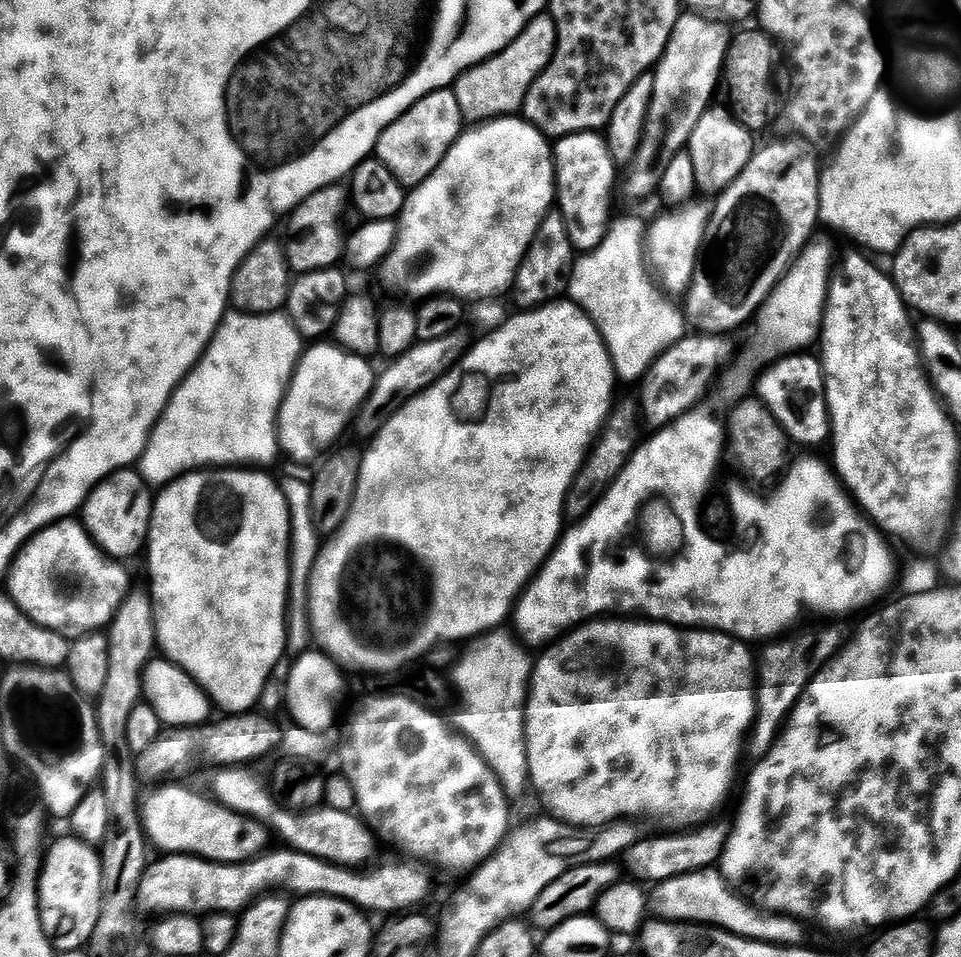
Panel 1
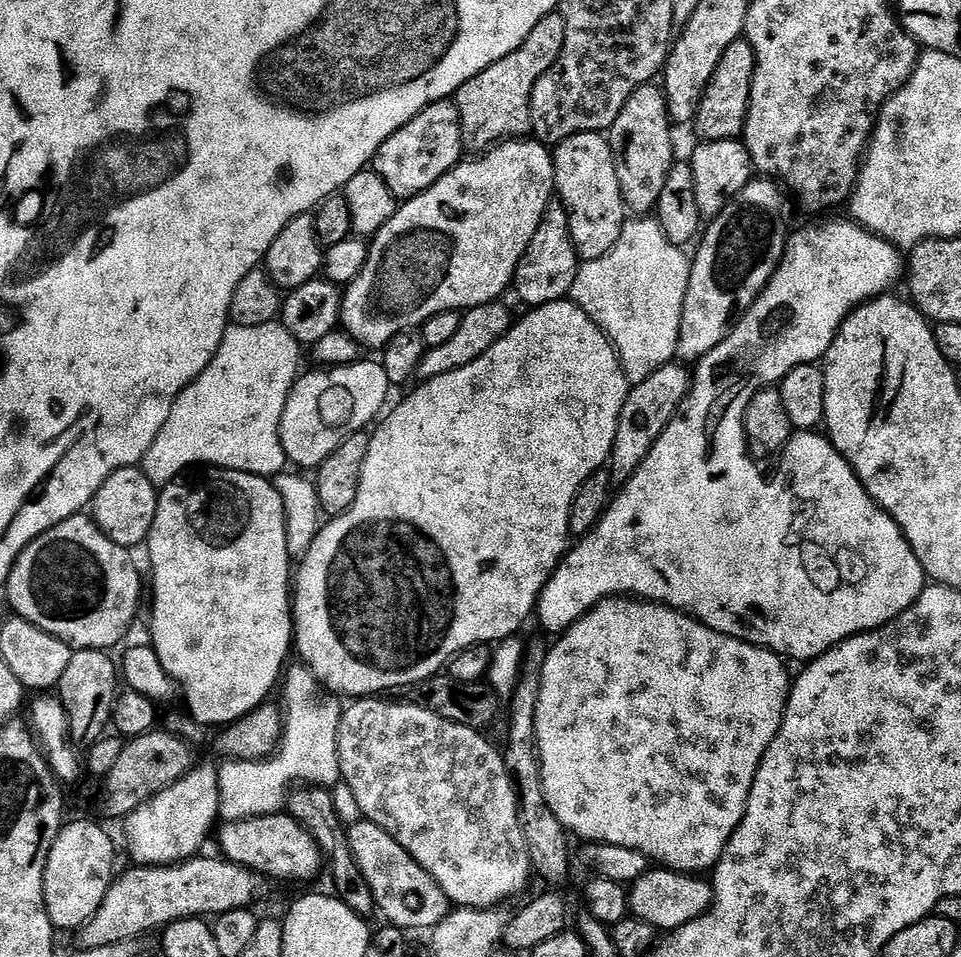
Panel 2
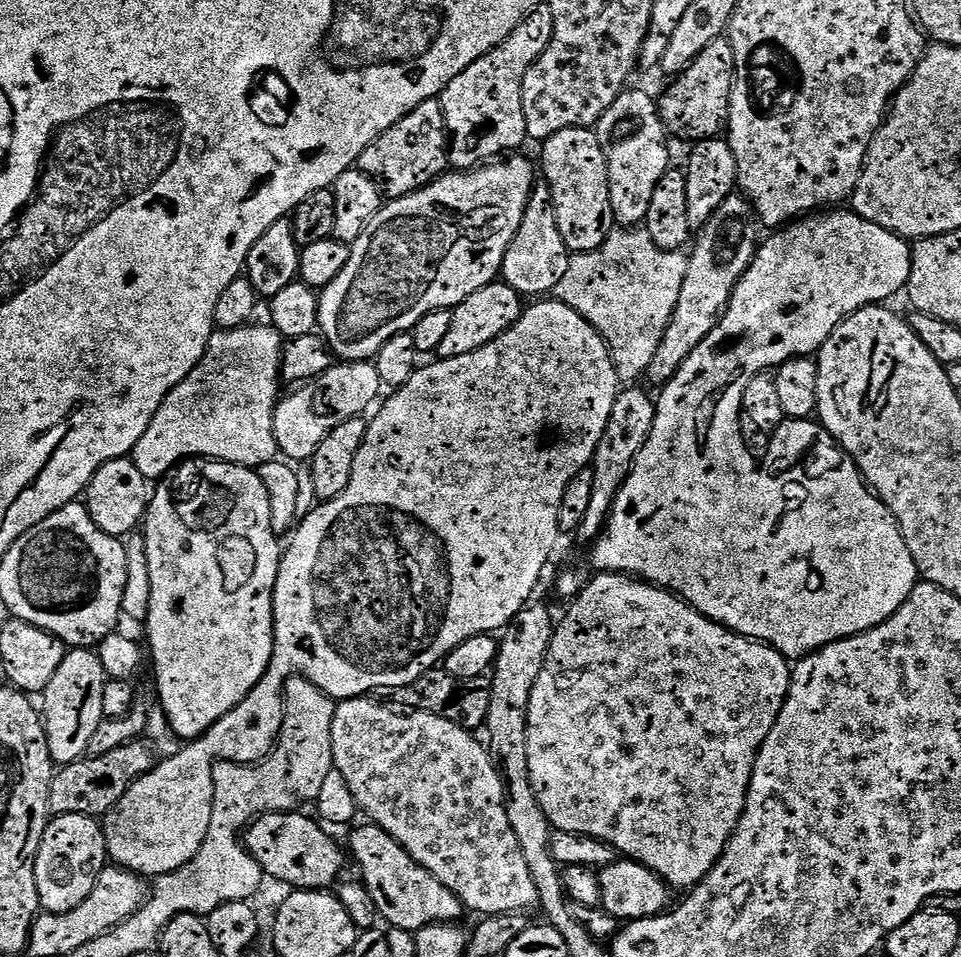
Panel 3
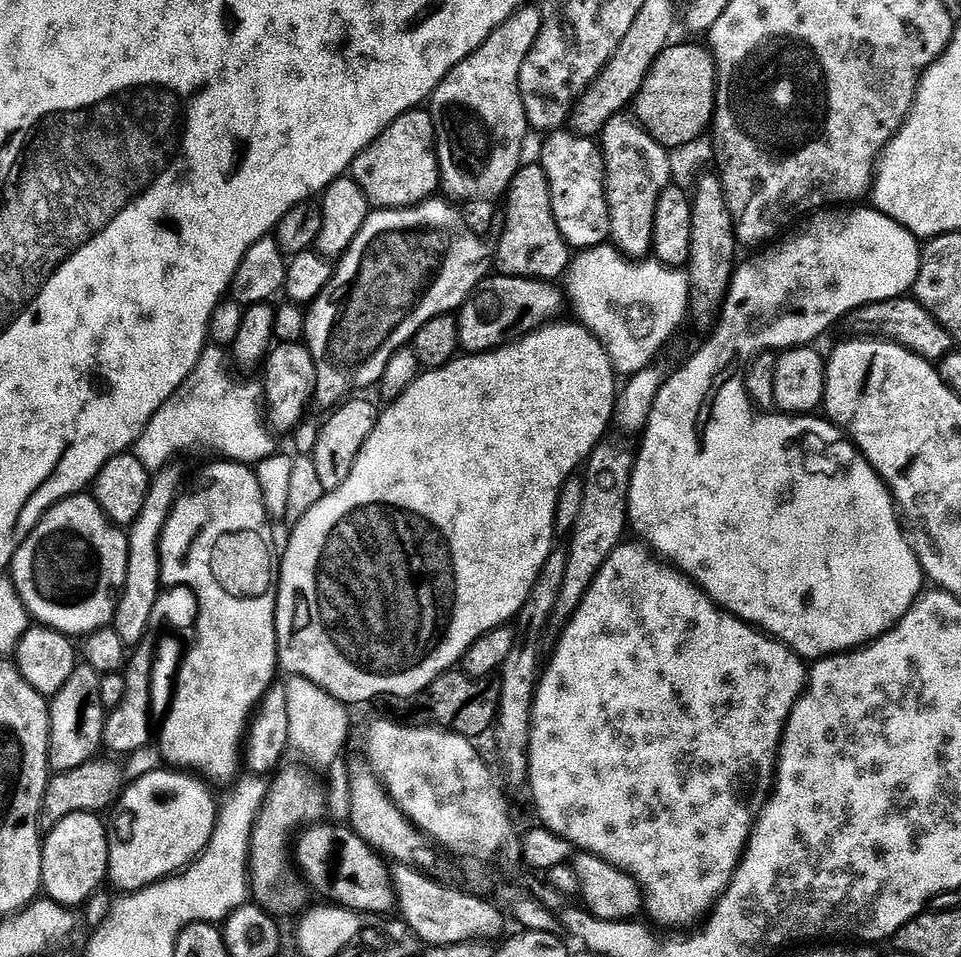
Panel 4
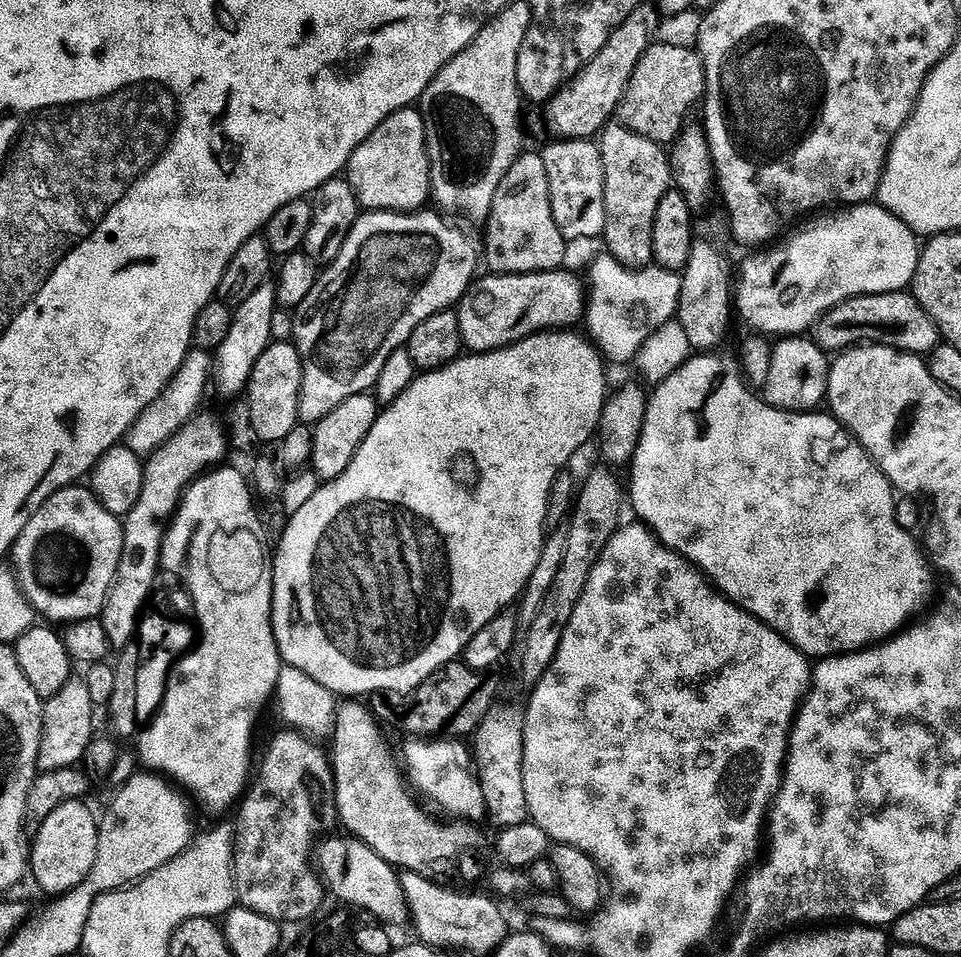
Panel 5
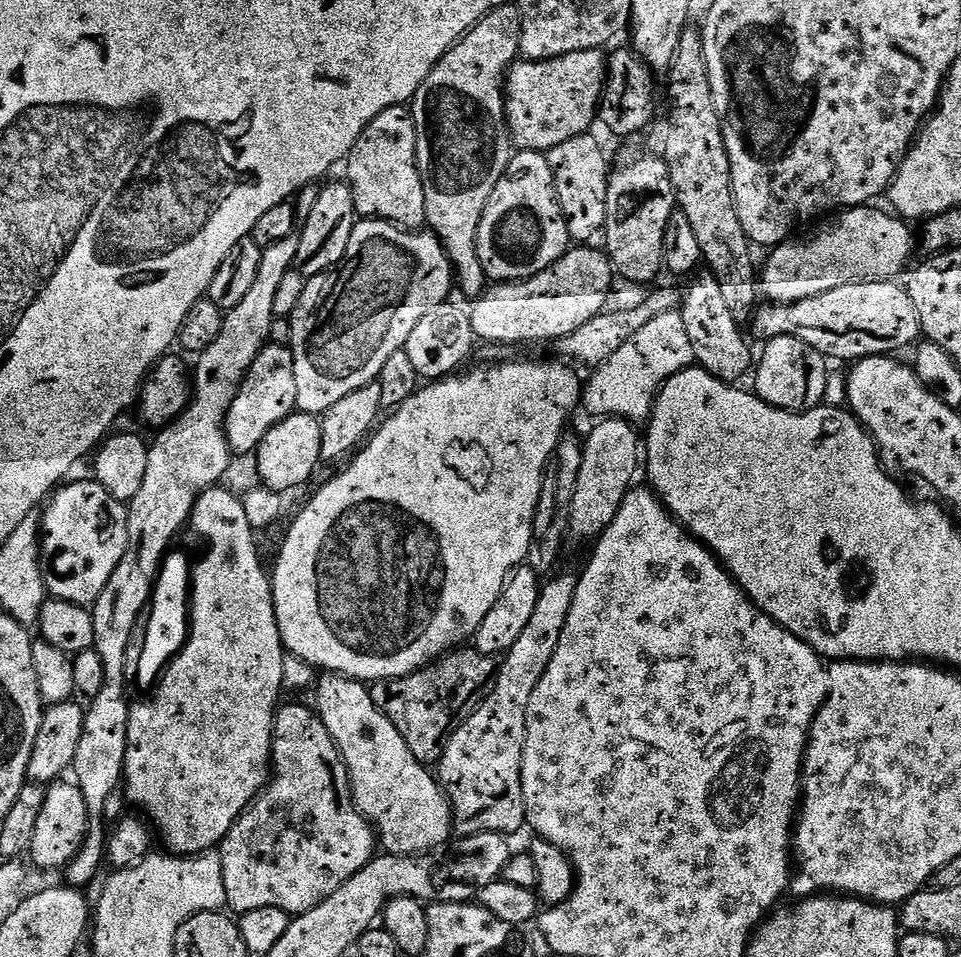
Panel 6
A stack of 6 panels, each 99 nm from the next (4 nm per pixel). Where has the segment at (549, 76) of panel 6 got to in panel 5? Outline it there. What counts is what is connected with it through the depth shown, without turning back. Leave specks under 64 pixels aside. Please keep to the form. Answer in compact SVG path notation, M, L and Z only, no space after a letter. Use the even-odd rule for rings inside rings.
M636 8L627 22L616 28L616 33L609 38L603 50L585 68L581 68L567 86L547 101L548 128L553 132L553 137L592 140L599 137L616 116L616 107L622 102L630 74L634 74L634 66L638 66L654 40L654 22L652 26L652 16L646 8Z

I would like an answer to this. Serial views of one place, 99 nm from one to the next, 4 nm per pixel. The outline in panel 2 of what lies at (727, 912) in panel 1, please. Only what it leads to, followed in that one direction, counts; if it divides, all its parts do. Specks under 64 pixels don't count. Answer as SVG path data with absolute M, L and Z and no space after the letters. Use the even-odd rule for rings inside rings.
M663 866L653 867L636 879L628 892L628 907L637 920L653 924L655 929L675 930L703 916L712 906L712 885L700 874L689 874Z

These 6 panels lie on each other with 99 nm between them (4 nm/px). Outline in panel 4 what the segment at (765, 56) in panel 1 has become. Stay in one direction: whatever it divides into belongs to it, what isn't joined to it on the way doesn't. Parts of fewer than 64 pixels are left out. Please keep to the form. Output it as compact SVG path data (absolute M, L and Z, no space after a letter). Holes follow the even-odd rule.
M669 43L654 62L634 101L635 117L663 148L677 150L701 139L711 129L718 103L716 57L708 46Z

